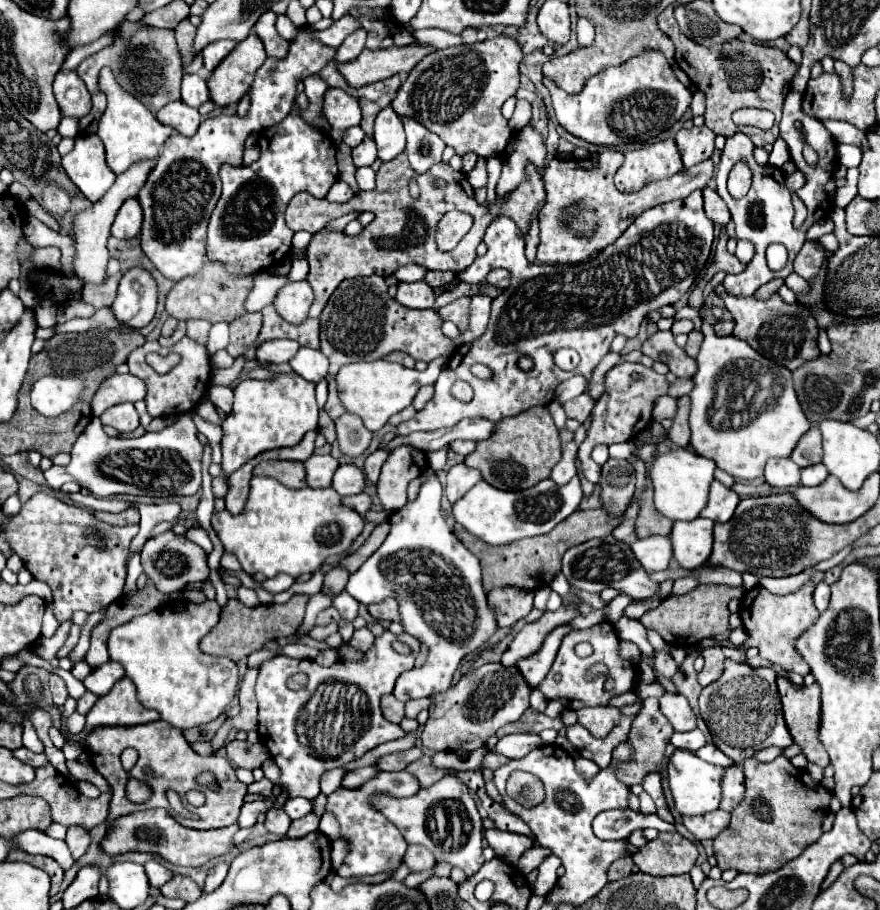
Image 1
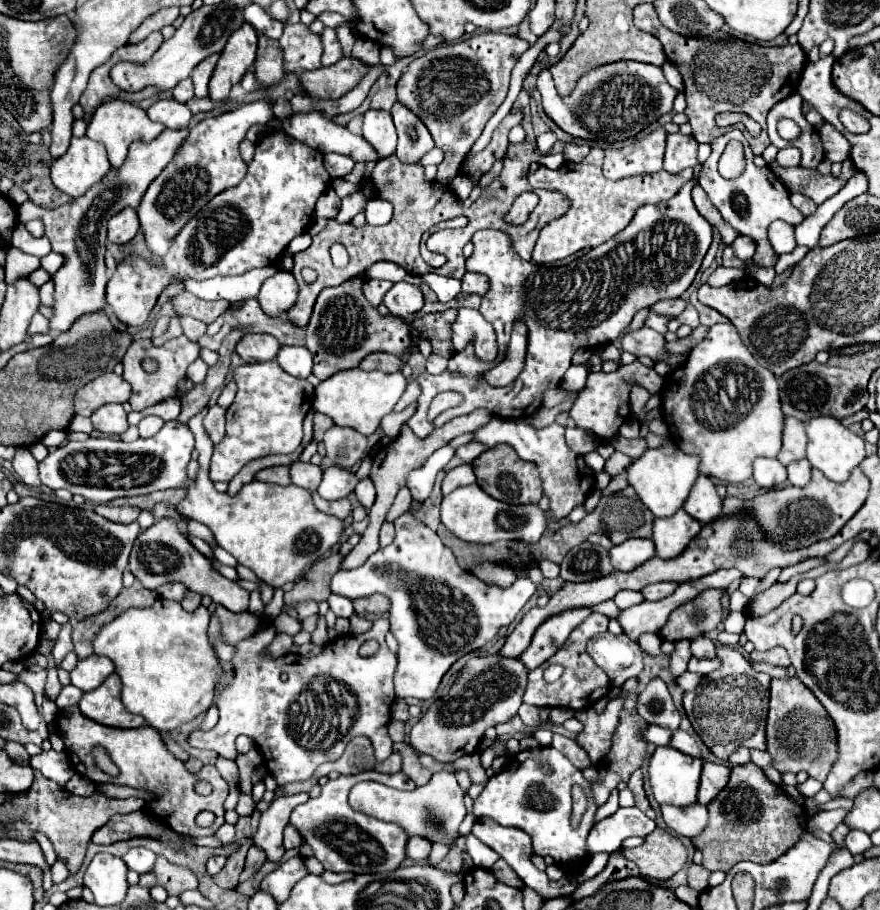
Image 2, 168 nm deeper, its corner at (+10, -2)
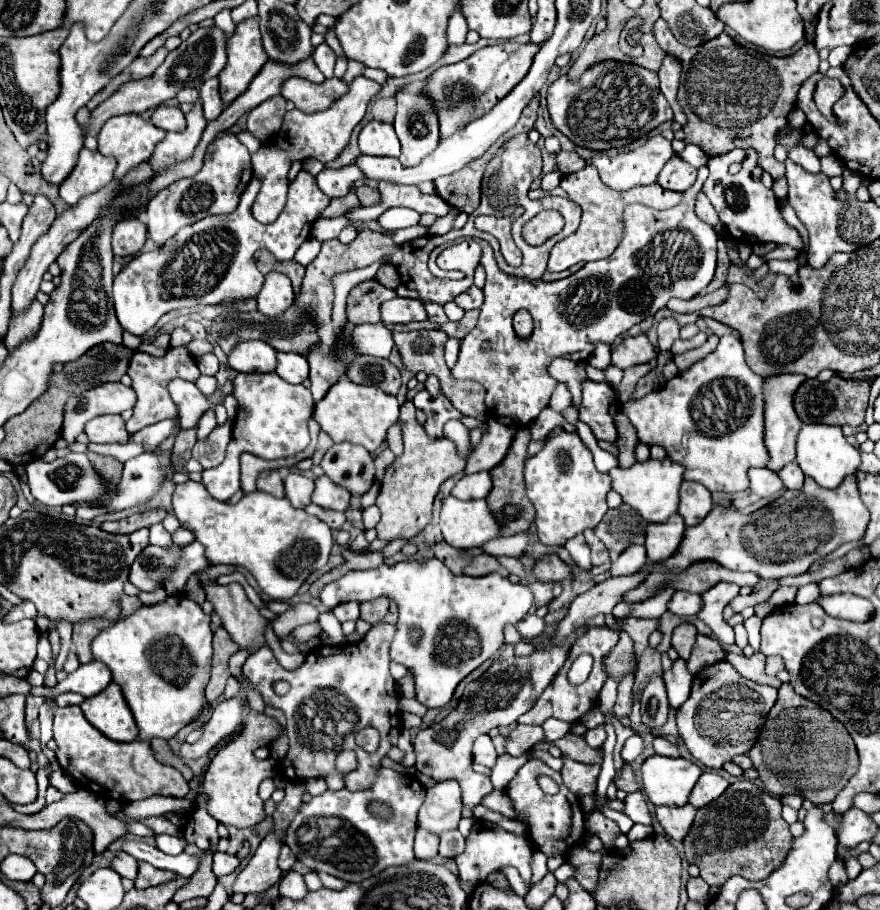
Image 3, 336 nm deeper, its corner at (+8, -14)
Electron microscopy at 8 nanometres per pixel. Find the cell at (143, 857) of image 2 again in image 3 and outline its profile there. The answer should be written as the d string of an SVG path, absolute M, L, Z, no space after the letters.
M121 850L115 854L115 858L111 862L111 868L119 876L125 876L125 878L131 878L131 880L135 880L135 876L137 876L137 860L133 856L121 852Z

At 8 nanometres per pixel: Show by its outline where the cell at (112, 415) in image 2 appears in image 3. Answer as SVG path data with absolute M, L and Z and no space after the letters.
M97 416L85 428L89 442L117 442L125 444L131 440L129 432L125 430L125 422L121 416Z

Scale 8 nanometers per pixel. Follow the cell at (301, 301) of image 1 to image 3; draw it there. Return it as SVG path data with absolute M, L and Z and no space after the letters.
M269 272L265 274L263 288L257 296L259 312L265 316L279 316L287 310L287 306L293 302L293 288L291 280L281 272Z

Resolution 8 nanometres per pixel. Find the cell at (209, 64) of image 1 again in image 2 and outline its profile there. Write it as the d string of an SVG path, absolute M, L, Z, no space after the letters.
M213 54L213 56L205 58L201 64L197 64L197 68L193 70L191 80L195 84L195 96L197 98L205 98L207 96L207 84L209 84L209 78L211 78L211 72L213 72L217 60L219 60L219 54Z

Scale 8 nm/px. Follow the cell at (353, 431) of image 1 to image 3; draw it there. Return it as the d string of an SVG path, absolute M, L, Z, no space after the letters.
M341 442L323 456L321 468L339 486L347 488L351 496L363 496L369 492L375 480L375 464L371 454L357 444Z

